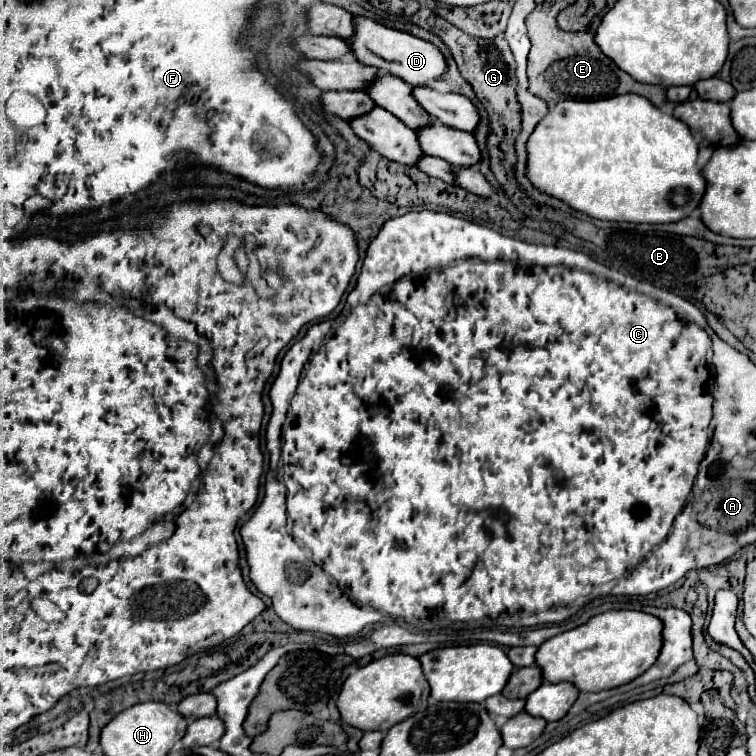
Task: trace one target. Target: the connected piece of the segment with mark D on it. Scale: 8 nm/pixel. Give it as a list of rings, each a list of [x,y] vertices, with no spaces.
[[[361,16],[355,20],[355,38],[351,50],[359,58],[359,62],[365,62],[367,66],[379,66],[381,70],[403,78],[411,86],[427,86],[447,72],[447,60],[435,44]]]

